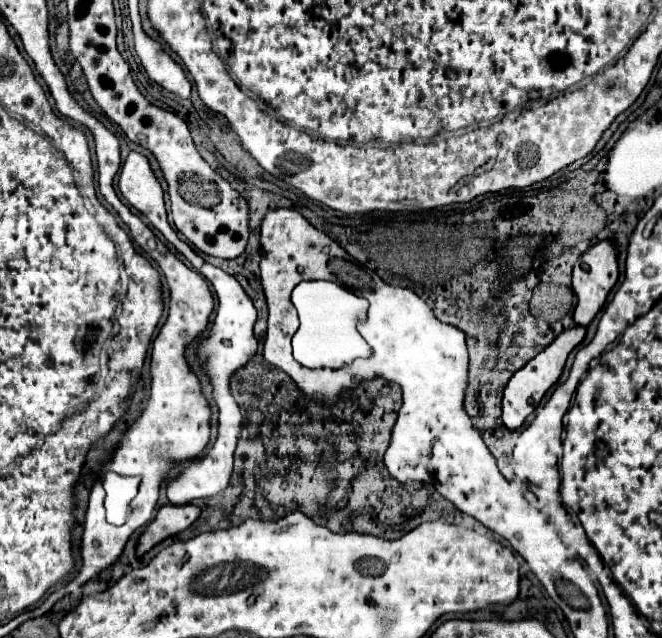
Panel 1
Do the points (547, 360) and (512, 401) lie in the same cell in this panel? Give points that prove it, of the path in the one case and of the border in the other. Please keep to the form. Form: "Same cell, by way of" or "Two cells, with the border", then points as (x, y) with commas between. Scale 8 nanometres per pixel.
Same cell, by way of (532, 383)

